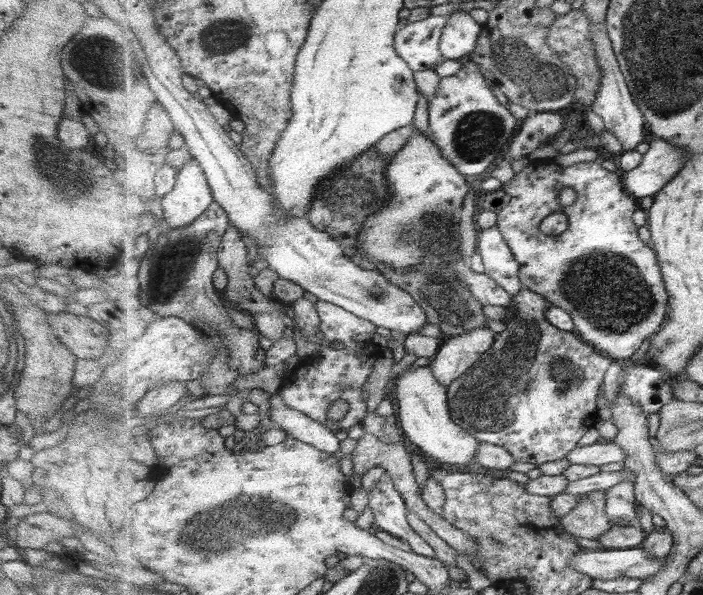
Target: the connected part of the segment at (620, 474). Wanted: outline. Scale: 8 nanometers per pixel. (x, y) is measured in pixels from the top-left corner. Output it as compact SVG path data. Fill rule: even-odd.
M626 468L615 472L601 471L596 475L591 475L588 478L569 483L565 493L574 496L585 496L591 492L605 492L609 490L609 488L613 488L613 486L623 481L634 483L635 478L637 477Z

